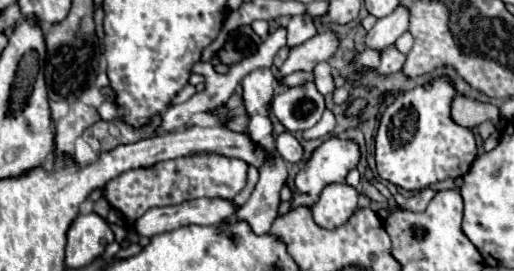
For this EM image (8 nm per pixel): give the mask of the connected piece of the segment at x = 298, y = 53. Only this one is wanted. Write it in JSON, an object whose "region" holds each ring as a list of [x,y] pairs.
{"region":[[[320,32],[310,42],[304,42],[302,46],[296,46],[290,50],[288,60],[278,68],[276,80],[282,80],[284,76],[296,72],[296,70],[314,70],[318,62],[330,60],[338,48],[338,38],[332,32]]]}

